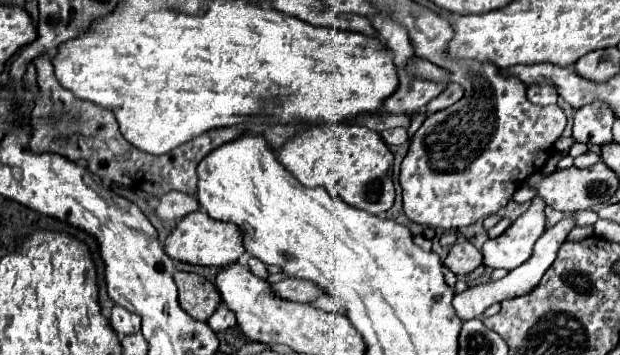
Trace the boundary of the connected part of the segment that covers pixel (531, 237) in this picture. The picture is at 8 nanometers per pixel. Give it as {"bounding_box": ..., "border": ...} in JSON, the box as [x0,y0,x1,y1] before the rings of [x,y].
{"bounding_box":[482,198,546,270],"border":[[[534,198],[530,208],[512,222],[512,226],[498,238],[488,240],[482,246],[484,264],[490,268],[506,268],[514,270],[528,256],[532,256],[534,244],[546,230],[546,214],[544,214],[542,198]]]}

